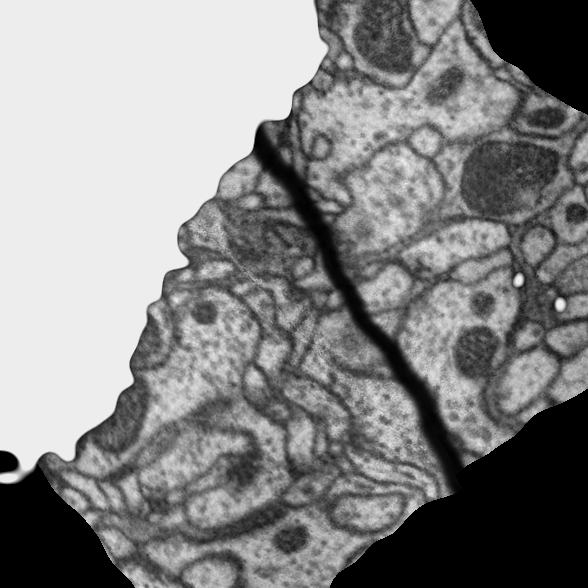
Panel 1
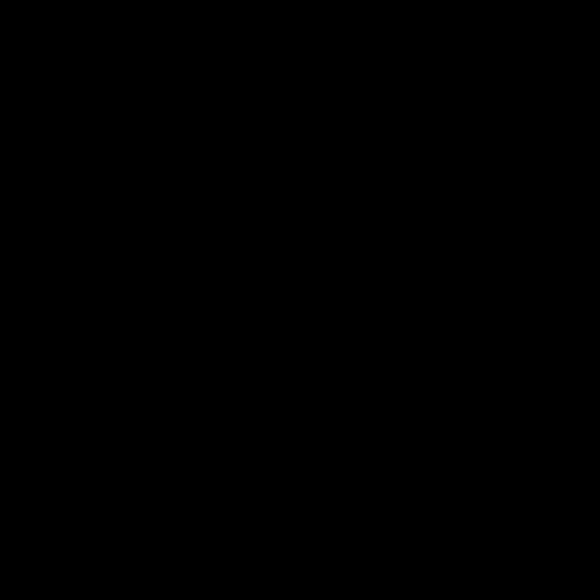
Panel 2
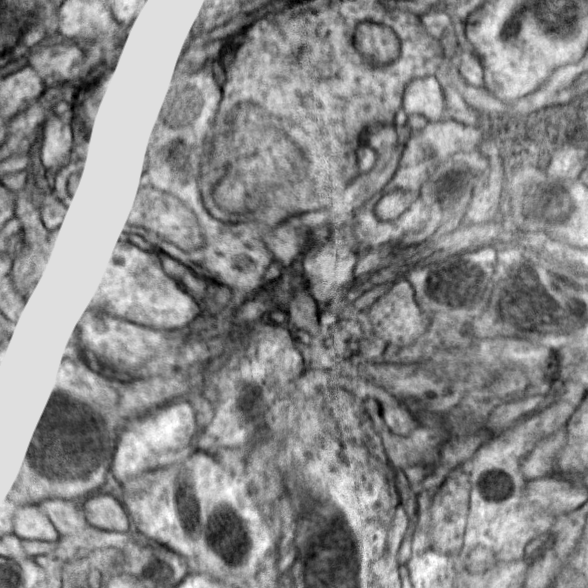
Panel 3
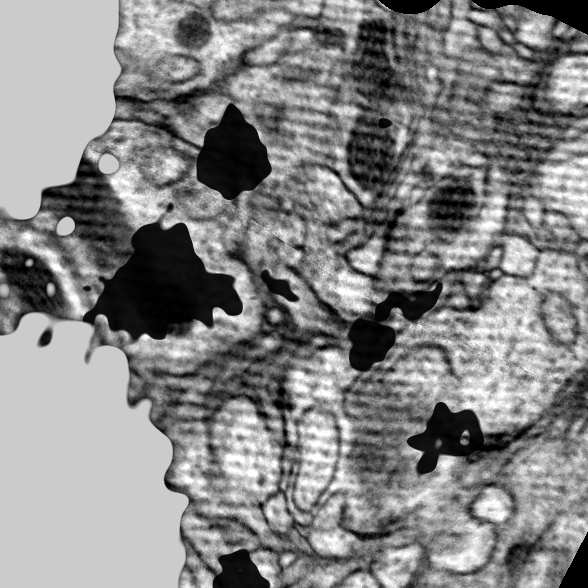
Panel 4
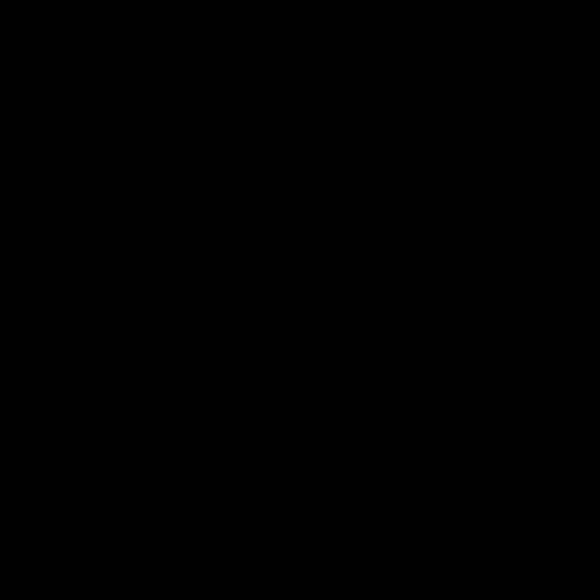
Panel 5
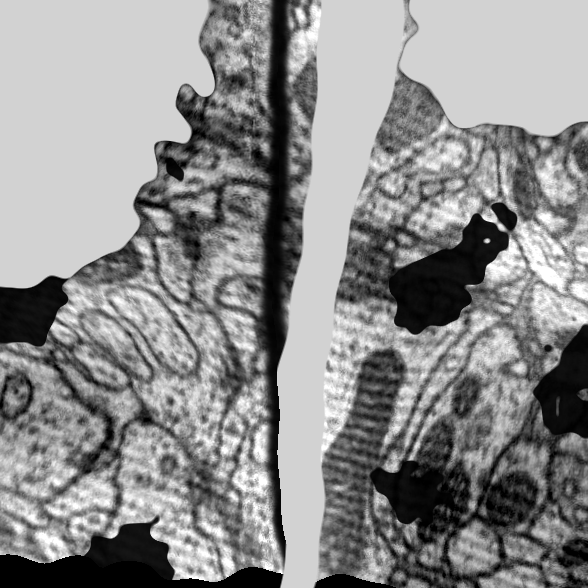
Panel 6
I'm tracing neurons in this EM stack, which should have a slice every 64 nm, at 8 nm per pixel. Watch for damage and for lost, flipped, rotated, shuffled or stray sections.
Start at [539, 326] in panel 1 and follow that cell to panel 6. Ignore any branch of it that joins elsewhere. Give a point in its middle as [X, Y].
[517, 487]

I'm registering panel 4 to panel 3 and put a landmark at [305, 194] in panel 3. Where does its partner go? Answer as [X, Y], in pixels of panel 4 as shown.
[410, 343]

